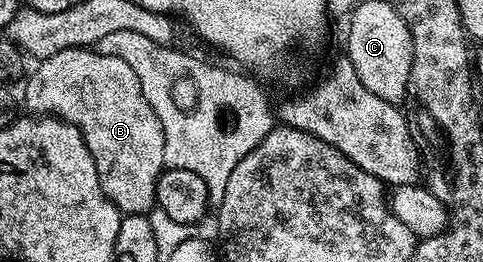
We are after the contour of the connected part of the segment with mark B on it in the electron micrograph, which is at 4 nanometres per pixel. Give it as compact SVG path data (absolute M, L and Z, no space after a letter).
M69 47L60 53L52 53L52 57L41 60L37 64L38 68L30 75L30 80L26 83L26 107L27 112L38 117L53 117L62 119L66 123L76 125L88 145L88 153L92 153L92 161L96 161L96 173L100 177L100 185L104 193L118 207L123 215L146 215L156 207L156 185L162 175L166 162L164 161L164 129L160 125L160 117L152 113L152 105L144 98L144 89L140 89L140 81L136 81L136 73L128 65L128 61L120 61L120 57L108 57L96 49L89 47Z

